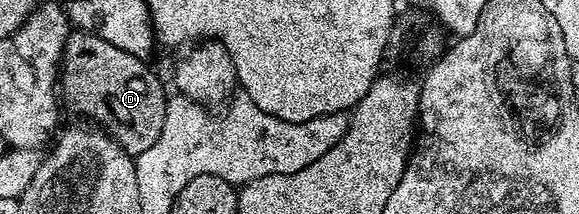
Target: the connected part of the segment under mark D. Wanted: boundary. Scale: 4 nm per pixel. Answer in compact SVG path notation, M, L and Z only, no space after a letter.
M70 30L65 42L65 52L61 55L59 68L59 95L73 111L82 111L89 119L94 119L96 126L110 135L127 154L134 157L143 154L155 141L159 141L159 133L163 133L165 120L165 104L167 94L161 79L145 64L140 55L132 55L123 49L115 49L111 41L103 41L89 31Z

